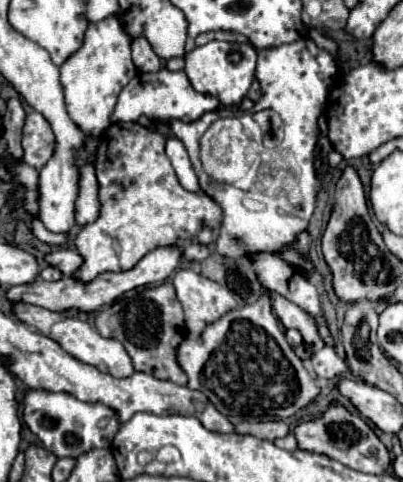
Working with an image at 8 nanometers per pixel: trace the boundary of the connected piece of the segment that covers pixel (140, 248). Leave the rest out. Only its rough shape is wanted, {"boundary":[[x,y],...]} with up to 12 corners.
{"boundary":[[139,123],[99,137],[101,213],[75,237],[91,283],[151,249],[219,227],[179,185],[165,137]]}

